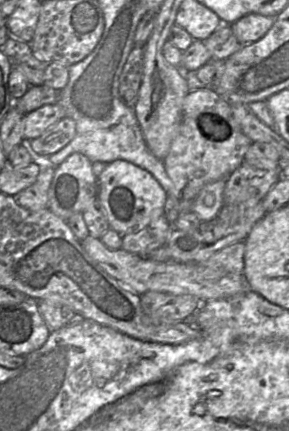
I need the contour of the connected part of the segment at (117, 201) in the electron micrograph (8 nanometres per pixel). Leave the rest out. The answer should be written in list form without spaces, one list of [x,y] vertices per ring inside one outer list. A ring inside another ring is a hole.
[[[126,160],[108,163],[97,177],[98,197],[105,210],[110,228],[123,236],[145,228],[152,219],[164,213],[169,196],[161,183],[149,171]]]

